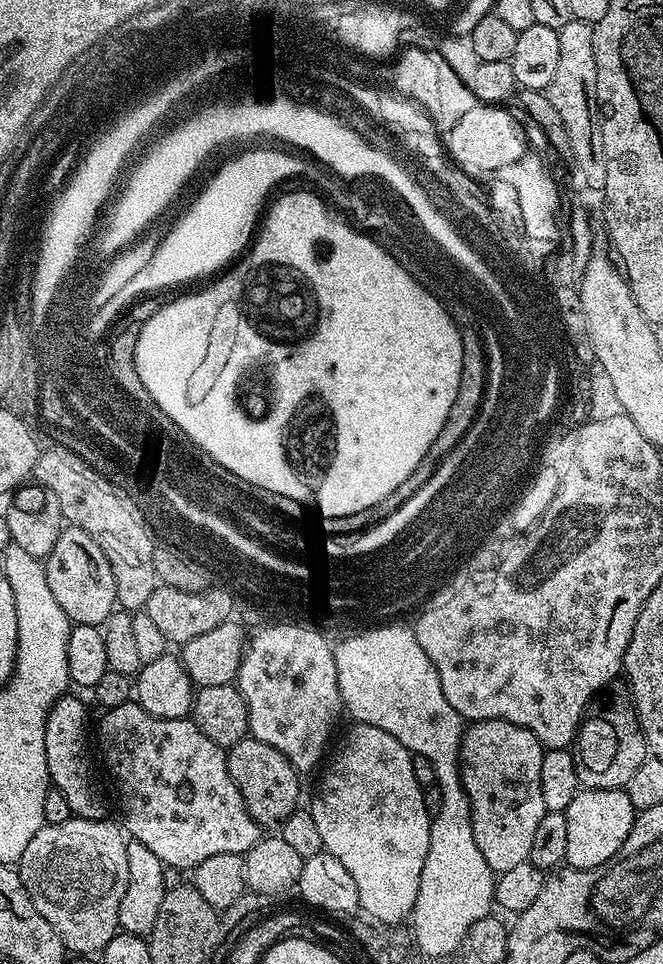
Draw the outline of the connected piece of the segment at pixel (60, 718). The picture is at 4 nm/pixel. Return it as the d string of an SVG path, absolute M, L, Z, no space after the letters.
M65 694L57 700L46 722L46 766L48 779L70 802L73 817L78 820L103 820L109 815L104 792L96 781L92 760L88 757L88 744L84 735L88 732L88 712L84 704L73 694Z

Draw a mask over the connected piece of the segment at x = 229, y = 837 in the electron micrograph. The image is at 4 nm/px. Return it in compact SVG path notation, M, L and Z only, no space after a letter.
M129 702L122 706L114 706L103 713L100 720L100 752L104 755L104 764L108 767L108 772L112 775L112 780L116 783L116 792L120 795L120 808L124 811L122 827L131 839L142 842L142 846L147 846L161 862L165 869L188 868L195 870L199 864L206 862L206 858L214 858L214 854L243 854L248 852L262 838L261 825L250 814L238 786L234 786L234 778L230 778L228 769L228 758L225 749L219 748L190 718L179 720L178 718L154 718L154 714L146 714L142 706L135 702Z

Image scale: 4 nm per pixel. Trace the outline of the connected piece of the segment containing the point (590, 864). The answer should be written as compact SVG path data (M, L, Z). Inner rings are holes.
M584 788L570 802L564 813L568 837L566 837L566 854L569 868L597 868L606 863L626 842L637 818L636 807L630 802L627 791L619 788Z

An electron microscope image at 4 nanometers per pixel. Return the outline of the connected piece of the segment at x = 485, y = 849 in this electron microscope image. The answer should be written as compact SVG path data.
M477 720L463 729L461 784L472 811L474 841L494 873L528 863L538 822L544 817L542 758L546 749L530 730L505 720Z

